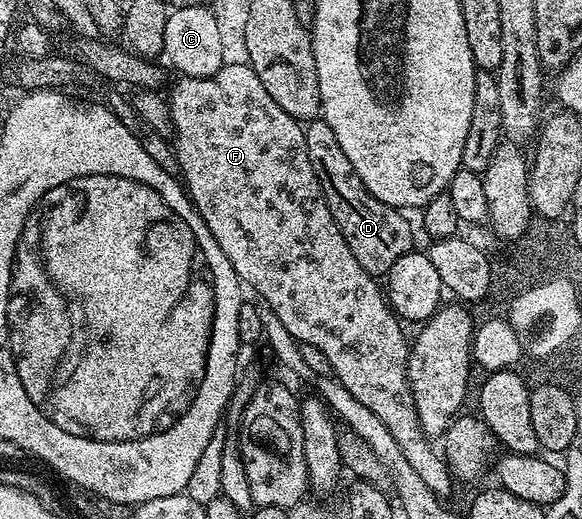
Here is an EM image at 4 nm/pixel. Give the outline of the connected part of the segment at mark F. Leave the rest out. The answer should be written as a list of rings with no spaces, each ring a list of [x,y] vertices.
[[[249,63],[244,64],[223,64],[218,72],[210,77],[190,77],[179,75],[178,81],[174,84],[174,89],[168,92],[168,103],[170,106],[170,128],[174,132],[174,152],[178,155],[178,168],[182,171],[180,175],[181,183],[184,185],[186,194],[194,204],[194,208],[200,214],[202,221],[208,226],[212,238],[224,250],[228,262],[232,262],[232,270],[236,270],[239,281],[247,289],[250,288],[261,297],[264,302],[268,302],[276,317],[284,324],[289,334],[294,336],[300,345],[311,344],[316,346],[316,350],[324,353],[324,358],[328,358],[330,363],[330,372],[347,388],[349,394],[352,394],[356,401],[362,402],[364,406],[372,410],[380,418],[381,422],[391,431],[393,438],[399,443],[400,449],[404,452],[408,464],[420,474],[420,479],[432,490],[432,494],[439,498],[450,498],[454,496],[454,487],[456,485],[455,477],[452,475],[452,468],[449,463],[439,453],[434,453],[431,437],[427,436],[422,430],[422,423],[416,410],[414,395],[410,389],[410,350],[408,336],[402,333],[403,325],[393,308],[390,307],[387,297],[378,289],[379,281],[356,262],[356,257],[352,255],[352,250],[348,250],[348,242],[344,242],[344,234],[336,226],[332,214],[328,210],[326,200],[320,194],[318,179],[314,176],[312,162],[308,162],[308,146],[306,145],[306,133],[303,125],[294,120],[276,102],[272,102],[272,97],[268,95],[268,90],[264,90],[260,78],[250,68]]]

